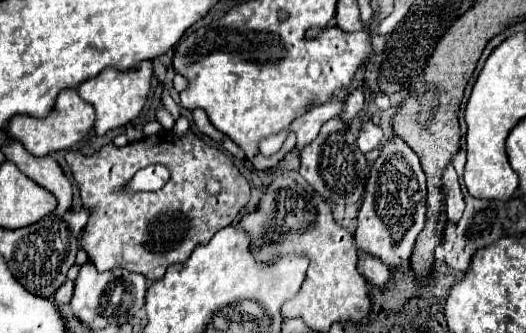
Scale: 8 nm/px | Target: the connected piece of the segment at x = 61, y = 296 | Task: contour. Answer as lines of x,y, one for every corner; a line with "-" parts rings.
65,281
59,289
57,289
57,293
55,293
55,305
57,307
63,307
63,305
67,305
69,301
71,301
71,295
73,295
73,281

